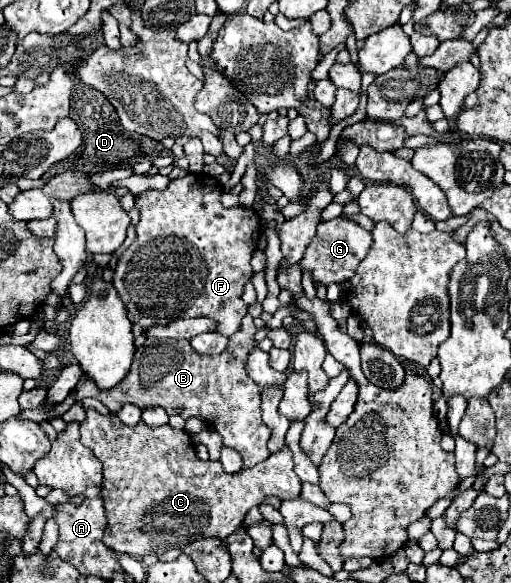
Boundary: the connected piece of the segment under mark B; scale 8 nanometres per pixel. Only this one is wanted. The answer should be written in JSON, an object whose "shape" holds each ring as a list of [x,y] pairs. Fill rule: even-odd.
{"shape":[[[247,314],[242,319],[239,330],[229,338],[225,351],[215,357],[195,353],[187,339],[147,337],[145,345],[137,349],[131,373],[127,375],[127,381],[123,381],[123,385],[117,385],[115,389],[103,393],[101,389],[97,389],[93,379],[83,375],[77,387],[71,391],[71,397],[75,399],[75,403],[79,403],[81,399],[93,395],[111,413],[117,413],[117,403],[133,403],[141,409],[161,405],[163,409],[167,409],[169,415],[181,415],[183,419],[199,417],[217,429],[227,447],[233,447],[241,453],[245,469],[253,467],[271,455],[267,449],[271,429],[261,421],[259,389],[255,389],[255,383],[251,381],[251,377],[247,377],[245,370],[247,357],[257,345],[255,333],[257,327],[253,317]]]}

